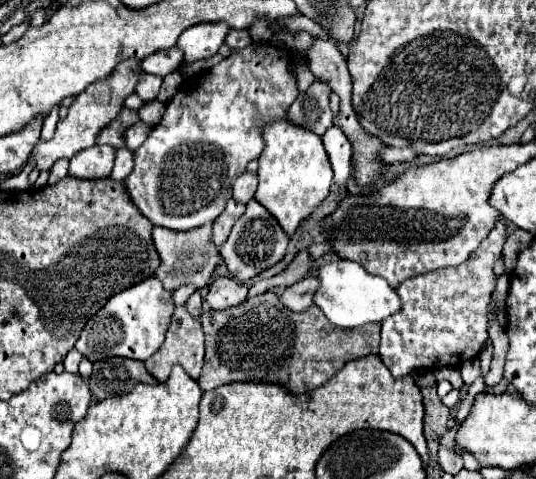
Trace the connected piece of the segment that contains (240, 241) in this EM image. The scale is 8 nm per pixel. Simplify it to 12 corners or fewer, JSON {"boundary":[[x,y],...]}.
{"boundary":[[255,199],[221,245],[245,283],[285,257],[289,237]]}

